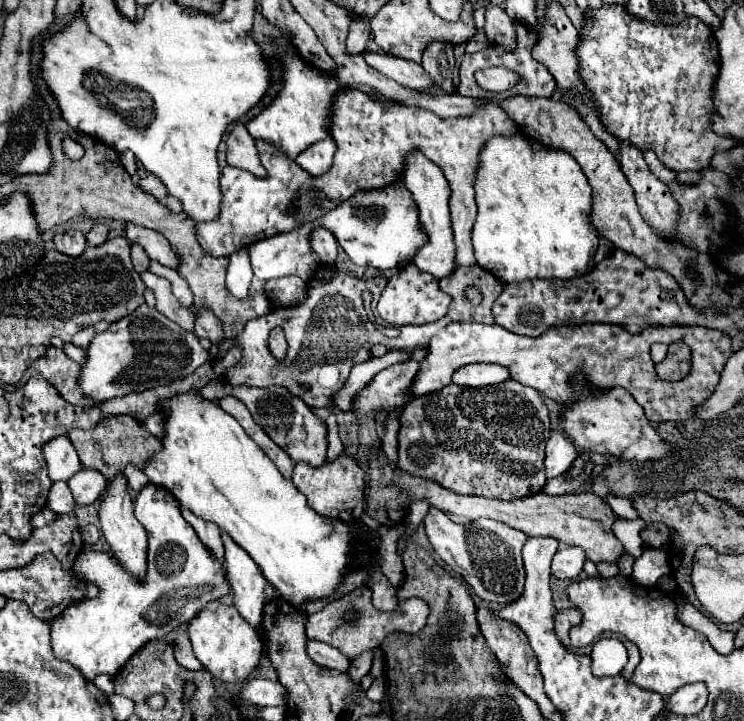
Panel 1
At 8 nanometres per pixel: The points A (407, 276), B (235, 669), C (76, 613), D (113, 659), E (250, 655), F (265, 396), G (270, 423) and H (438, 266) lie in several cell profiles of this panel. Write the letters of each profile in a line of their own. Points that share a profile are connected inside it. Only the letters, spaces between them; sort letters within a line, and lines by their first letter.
A
B E
C D
F G
H

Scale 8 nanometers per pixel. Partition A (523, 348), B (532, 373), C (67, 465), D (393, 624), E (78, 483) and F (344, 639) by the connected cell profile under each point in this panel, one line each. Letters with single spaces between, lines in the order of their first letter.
A B
C
D F
E

